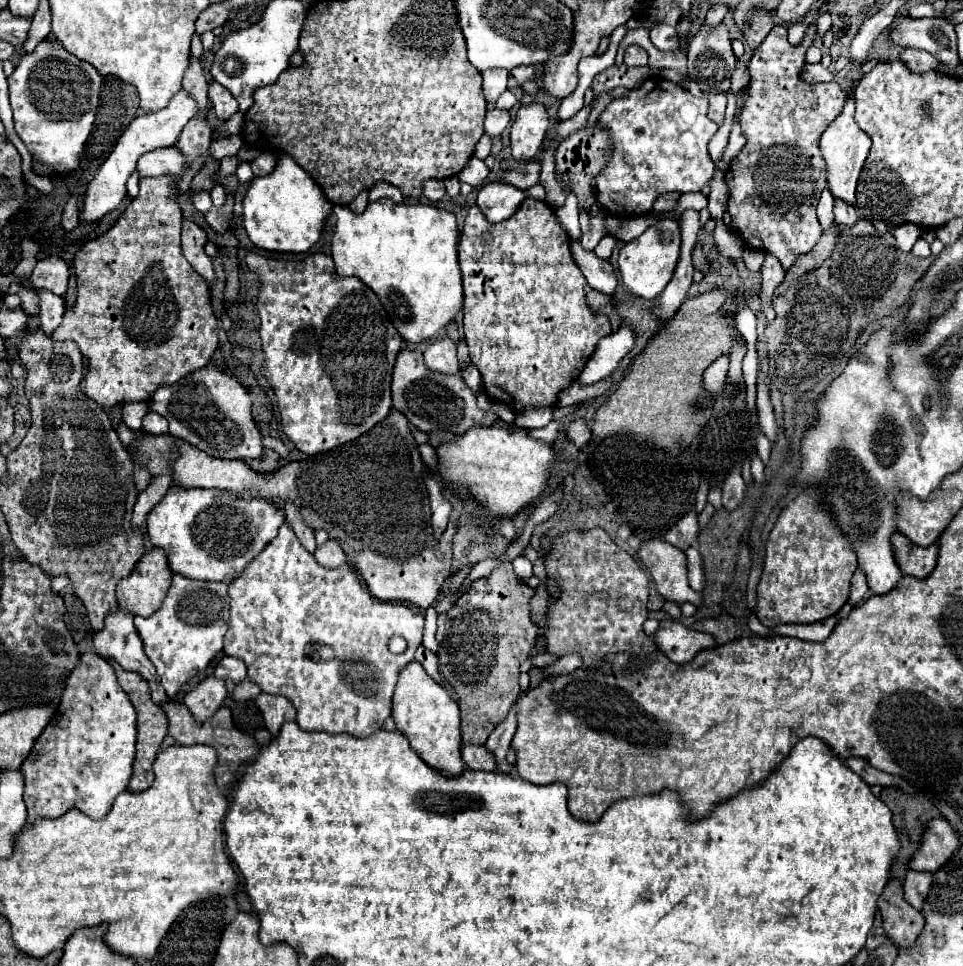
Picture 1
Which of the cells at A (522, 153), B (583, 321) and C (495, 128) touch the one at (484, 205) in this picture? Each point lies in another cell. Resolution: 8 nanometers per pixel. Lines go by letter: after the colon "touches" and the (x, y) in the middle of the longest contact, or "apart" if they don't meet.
A: apart
B: touches (503, 219)
C: apart

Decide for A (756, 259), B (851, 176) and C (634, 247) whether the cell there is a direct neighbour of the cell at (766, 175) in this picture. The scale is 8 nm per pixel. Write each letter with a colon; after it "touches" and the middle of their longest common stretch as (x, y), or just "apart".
A: touches (754, 249)
B: touches (819, 145)
C: apart

